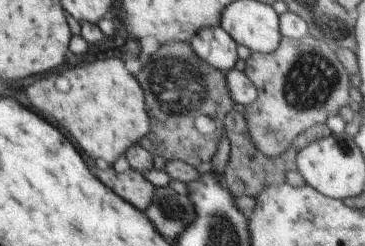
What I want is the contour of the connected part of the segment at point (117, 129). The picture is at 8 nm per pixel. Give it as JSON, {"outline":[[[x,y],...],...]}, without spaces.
{"outline":[[[101,59],[87,65],[79,65],[79,73],[75,69],[51,73],[27,87],[27,99],[39,115],[43,115],[47,121],[55,123],[61,131],[65,131],[91,159],[105,159],[111,165],[117,161],[119,155],[123,155],[131,145],[139,144],[151,131],[143,89],[119,59]]]}

